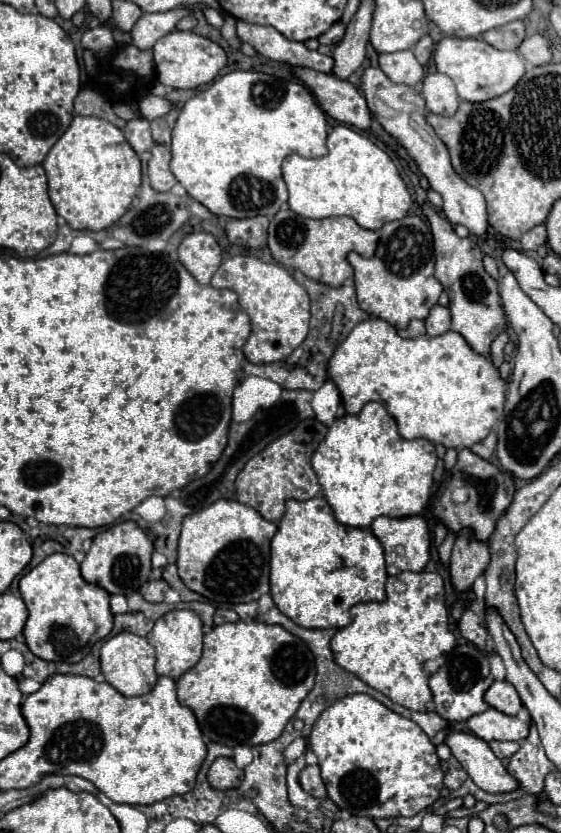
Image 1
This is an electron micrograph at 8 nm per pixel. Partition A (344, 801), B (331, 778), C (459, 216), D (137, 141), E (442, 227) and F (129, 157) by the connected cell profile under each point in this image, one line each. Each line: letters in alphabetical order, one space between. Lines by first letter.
A B
C
D
E
F

